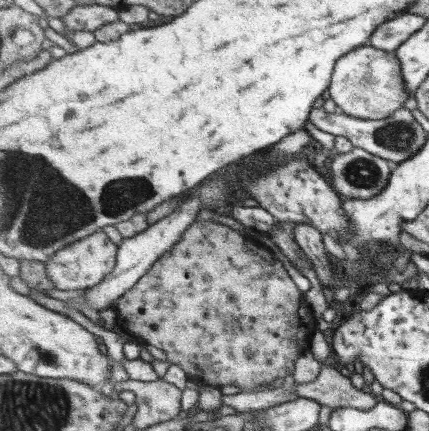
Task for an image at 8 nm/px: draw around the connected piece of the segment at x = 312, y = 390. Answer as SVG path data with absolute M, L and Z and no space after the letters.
M324 366L319 377L311 383L295 383L293 385L297 397L307 397L319 406L327 406L332 410L353 407L360 411L370 411L380 403L375 394L366 388L357 390L351 385L351 379L331 367Z

